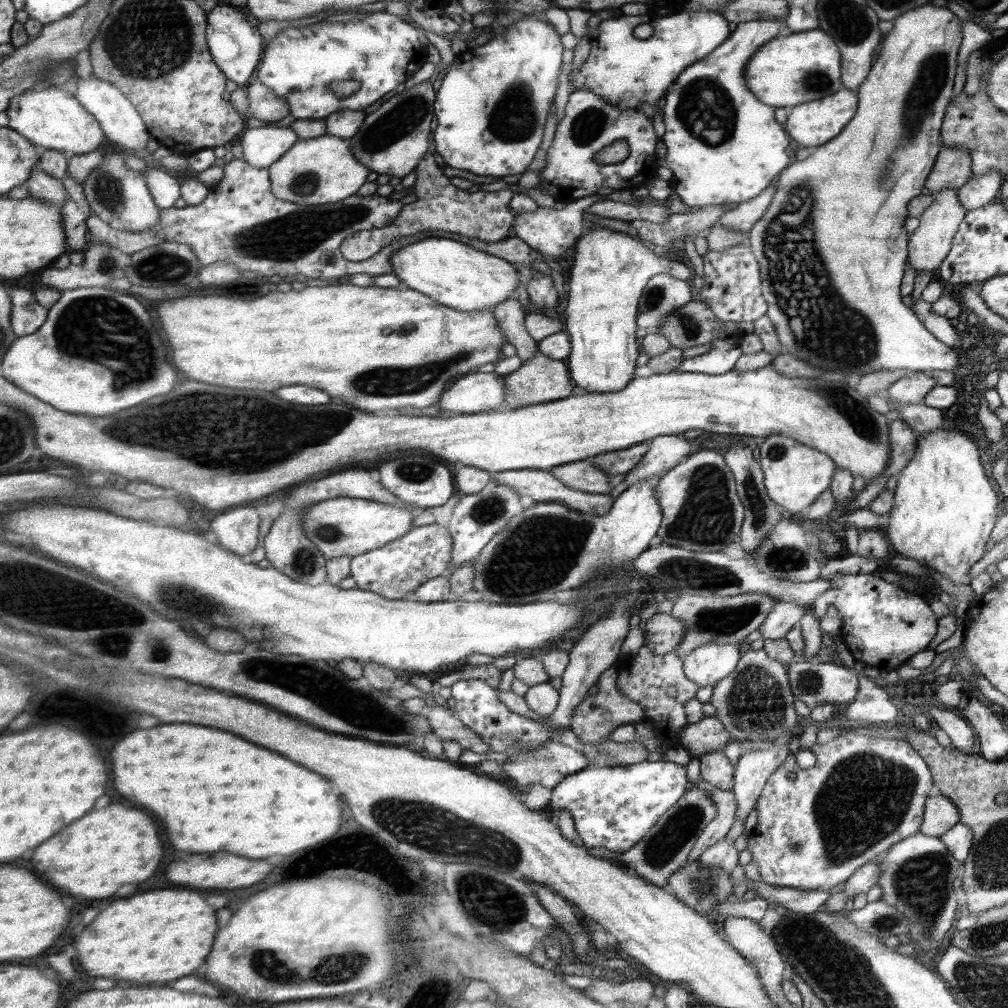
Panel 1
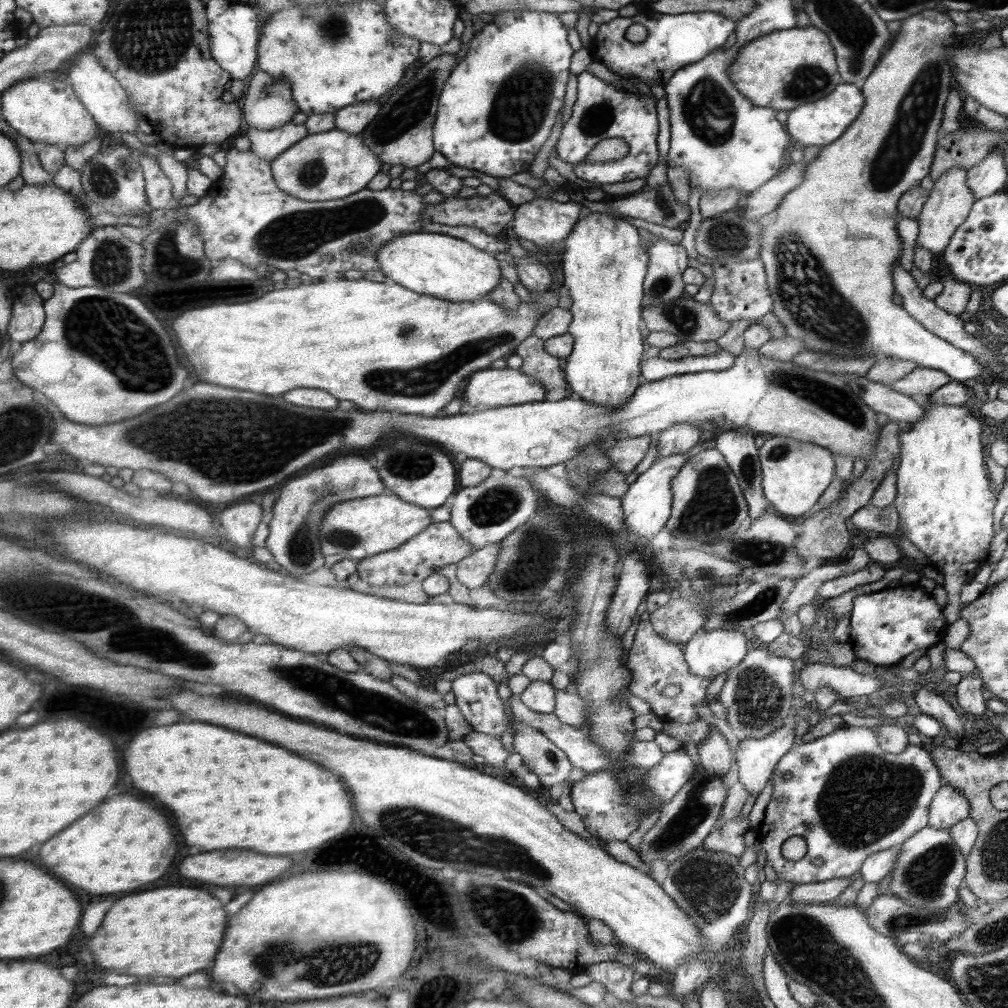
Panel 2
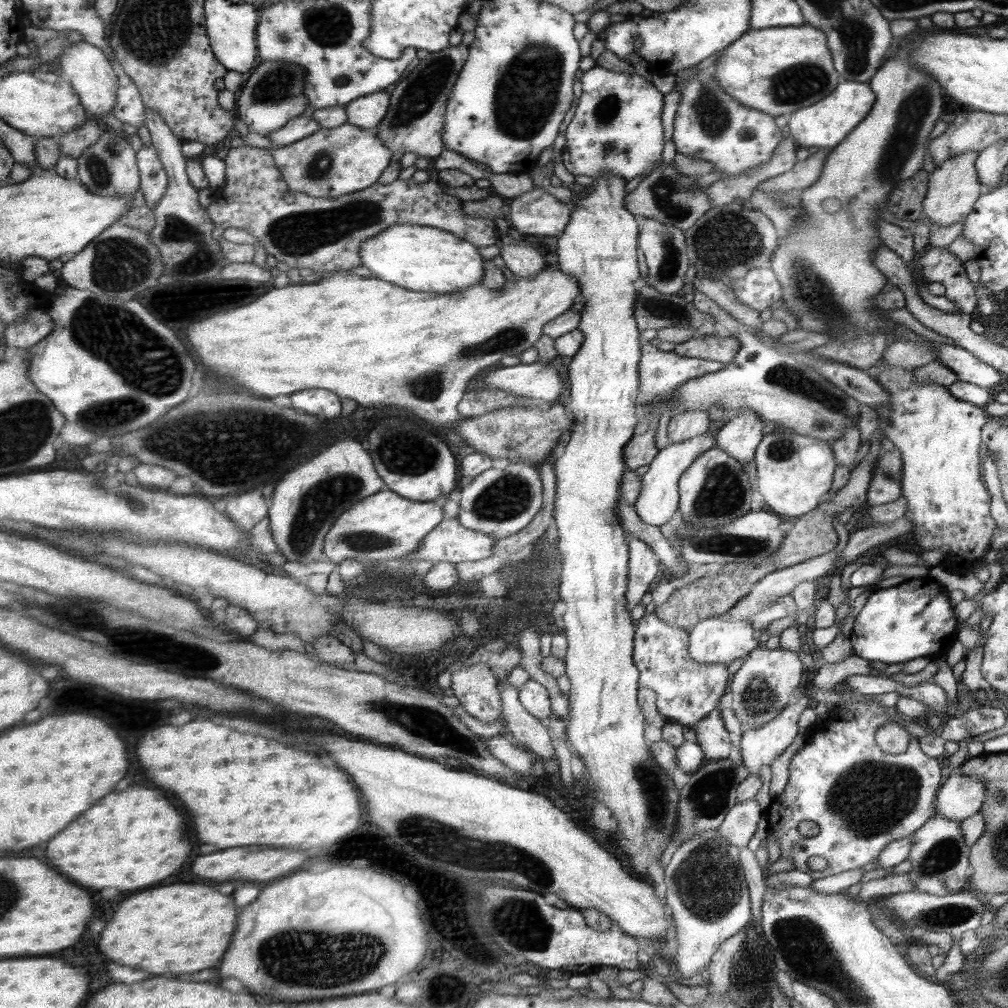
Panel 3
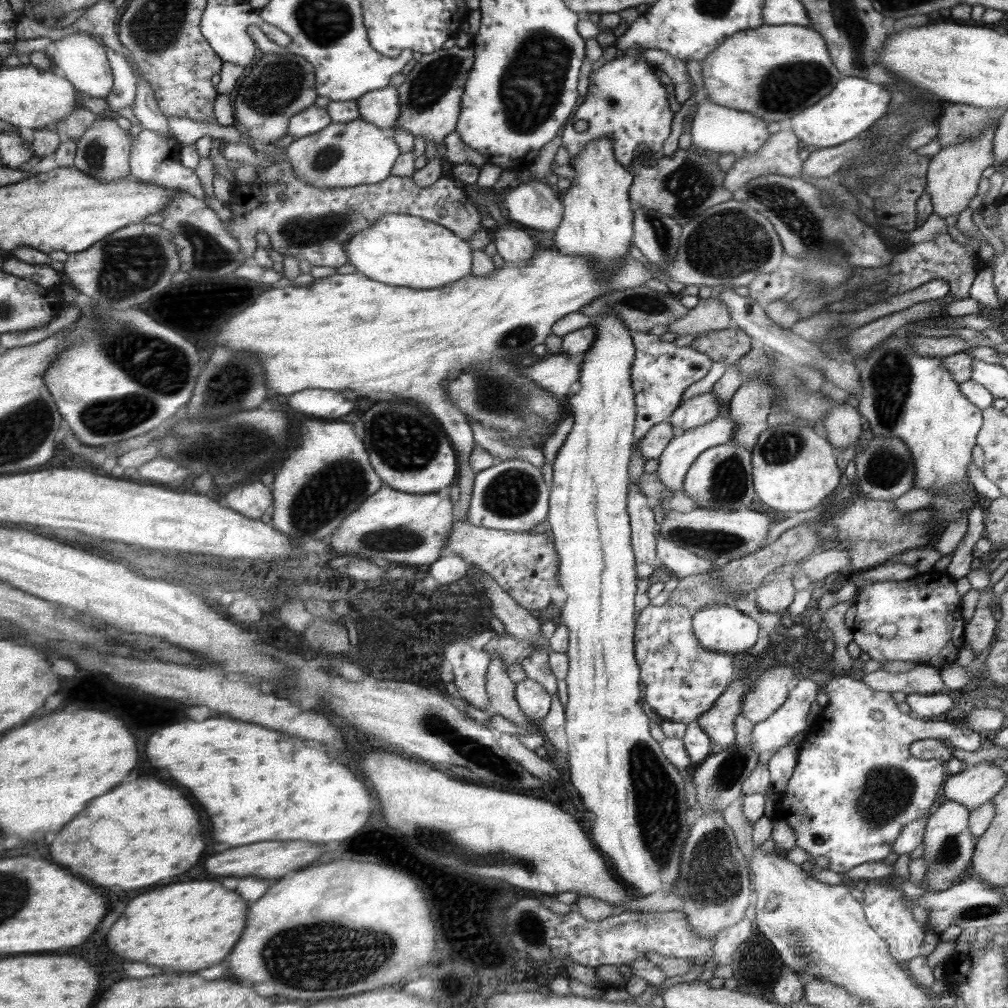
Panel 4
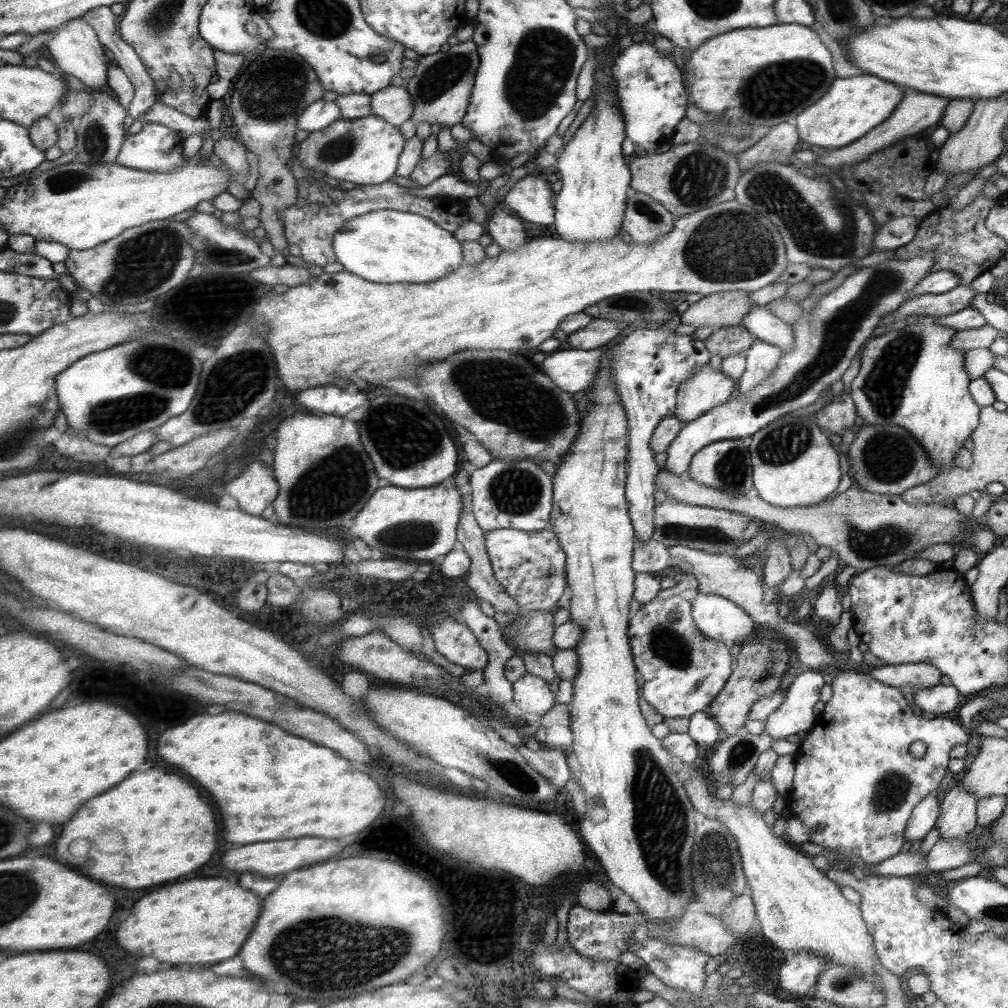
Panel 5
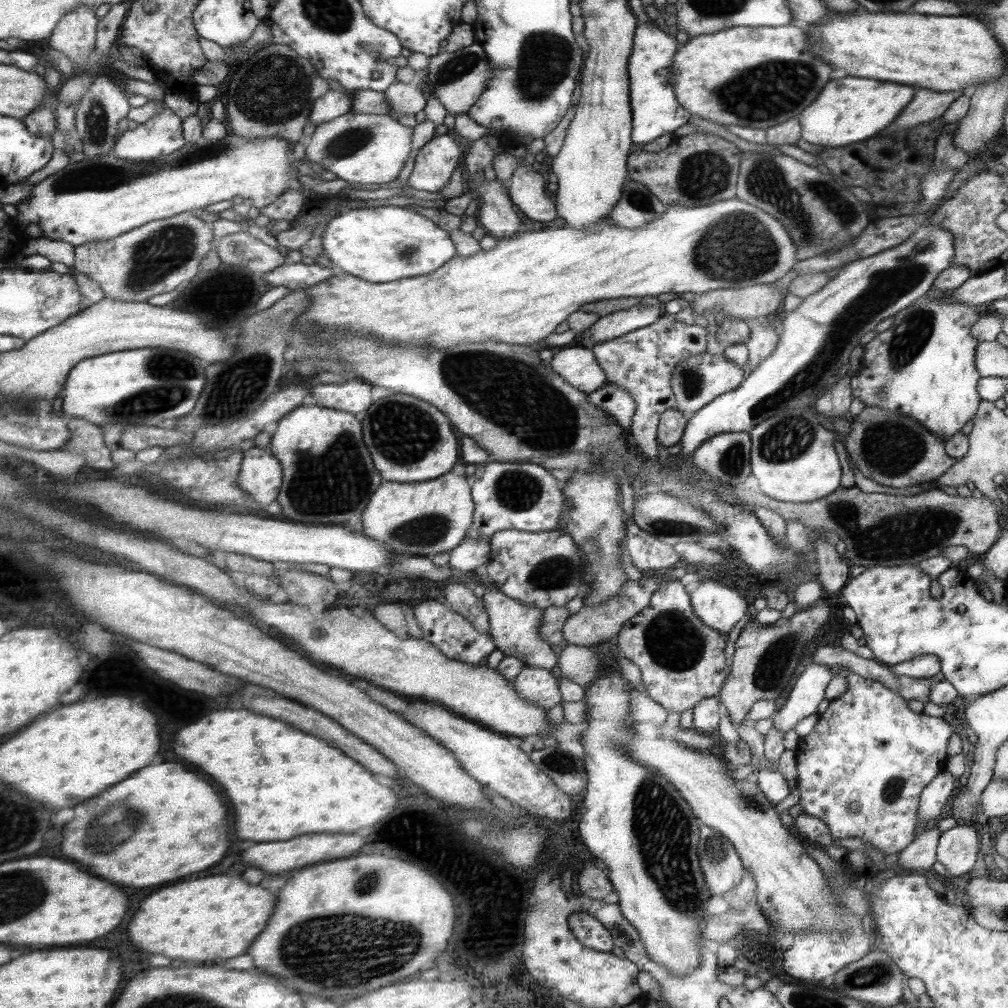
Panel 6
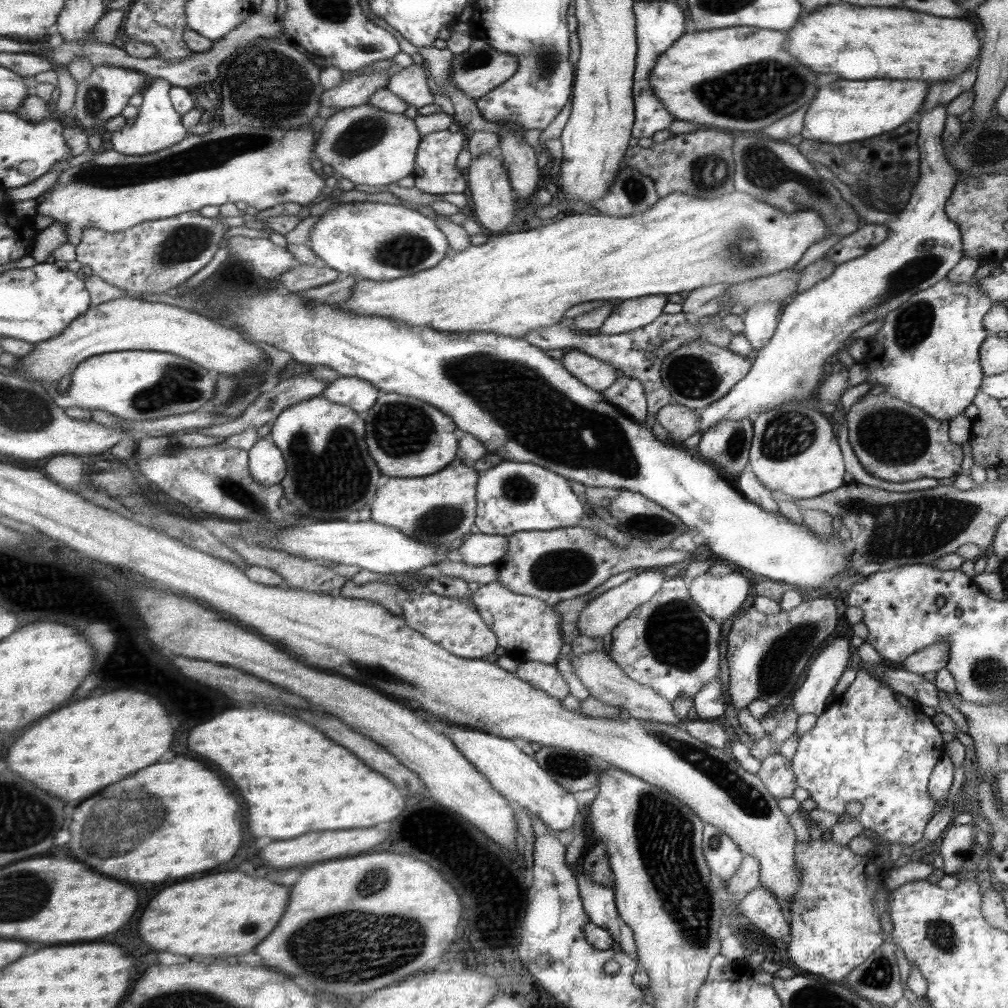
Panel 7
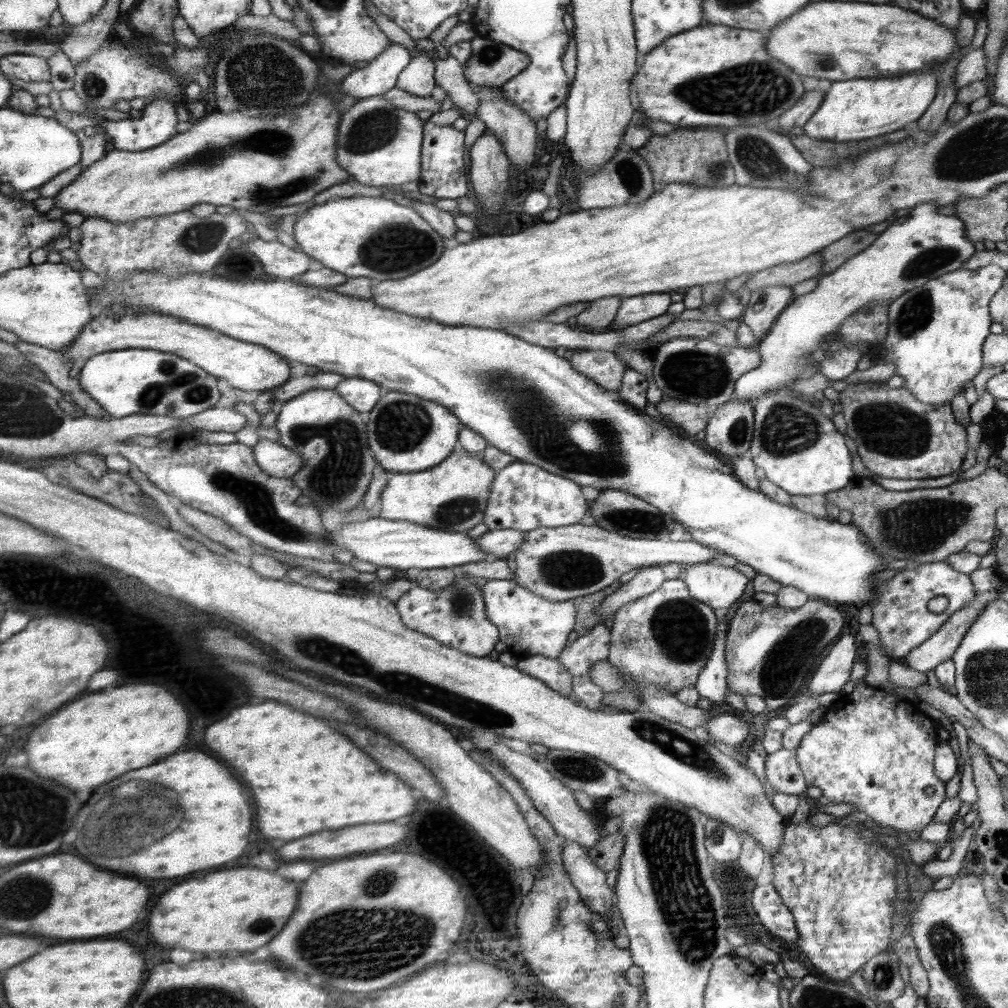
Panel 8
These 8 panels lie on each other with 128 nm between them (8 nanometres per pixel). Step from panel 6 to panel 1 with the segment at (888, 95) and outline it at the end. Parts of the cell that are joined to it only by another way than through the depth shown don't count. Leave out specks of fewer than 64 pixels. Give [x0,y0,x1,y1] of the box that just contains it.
[786,87,857,146]

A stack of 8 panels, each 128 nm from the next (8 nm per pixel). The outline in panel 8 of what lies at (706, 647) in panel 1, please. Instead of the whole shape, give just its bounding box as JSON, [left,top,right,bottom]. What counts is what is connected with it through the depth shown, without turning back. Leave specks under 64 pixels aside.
[681,563,748,610]

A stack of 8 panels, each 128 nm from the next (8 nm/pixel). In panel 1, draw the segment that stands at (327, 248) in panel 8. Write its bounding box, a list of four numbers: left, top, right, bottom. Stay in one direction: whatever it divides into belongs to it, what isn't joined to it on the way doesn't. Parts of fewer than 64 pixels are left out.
[390,237,518,311]

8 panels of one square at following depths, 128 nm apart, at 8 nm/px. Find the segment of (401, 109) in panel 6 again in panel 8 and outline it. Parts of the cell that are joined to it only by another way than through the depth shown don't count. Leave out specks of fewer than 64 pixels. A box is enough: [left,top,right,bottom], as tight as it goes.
[396,55,434,97]

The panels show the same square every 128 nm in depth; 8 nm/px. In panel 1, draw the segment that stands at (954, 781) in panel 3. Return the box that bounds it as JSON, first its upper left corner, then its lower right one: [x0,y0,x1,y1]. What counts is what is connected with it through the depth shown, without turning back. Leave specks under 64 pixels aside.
[921,793,961,837]

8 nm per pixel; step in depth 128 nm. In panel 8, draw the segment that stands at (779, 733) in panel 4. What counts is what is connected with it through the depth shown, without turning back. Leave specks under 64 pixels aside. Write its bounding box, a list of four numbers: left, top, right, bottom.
[810,634,856,698]

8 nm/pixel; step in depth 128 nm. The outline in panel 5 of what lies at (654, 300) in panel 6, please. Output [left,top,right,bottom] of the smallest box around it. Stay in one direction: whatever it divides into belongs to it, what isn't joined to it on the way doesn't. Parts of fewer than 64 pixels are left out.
[564,319,620,350]

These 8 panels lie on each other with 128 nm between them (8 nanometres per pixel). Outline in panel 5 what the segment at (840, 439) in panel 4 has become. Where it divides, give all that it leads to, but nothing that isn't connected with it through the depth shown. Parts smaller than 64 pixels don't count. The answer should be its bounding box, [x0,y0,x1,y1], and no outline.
[815,391,857,440]

